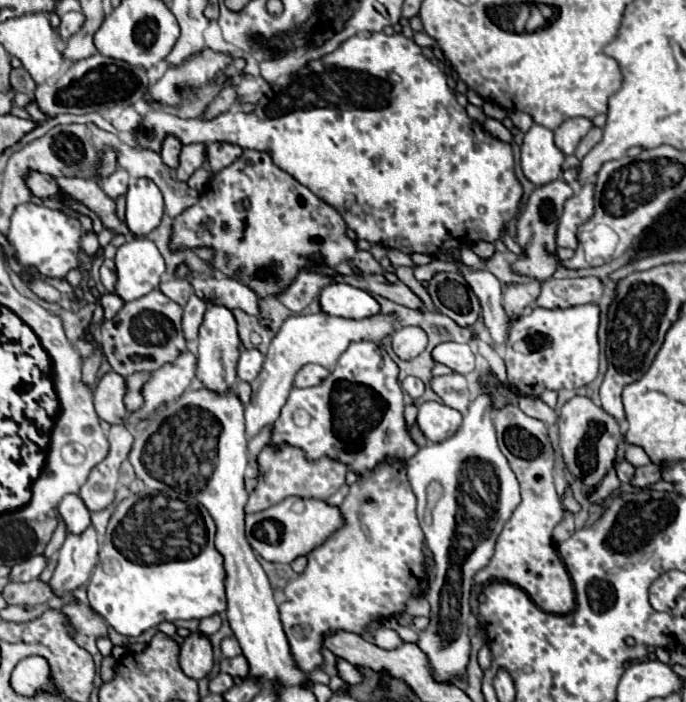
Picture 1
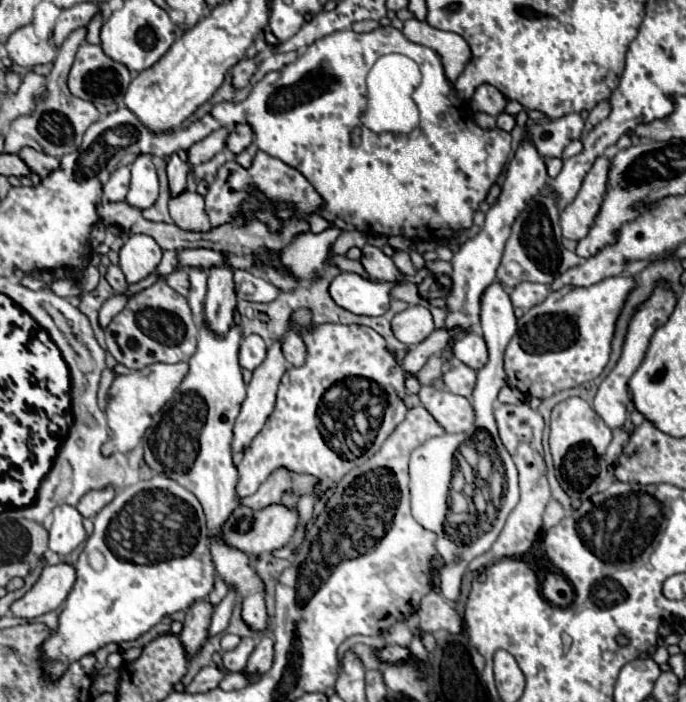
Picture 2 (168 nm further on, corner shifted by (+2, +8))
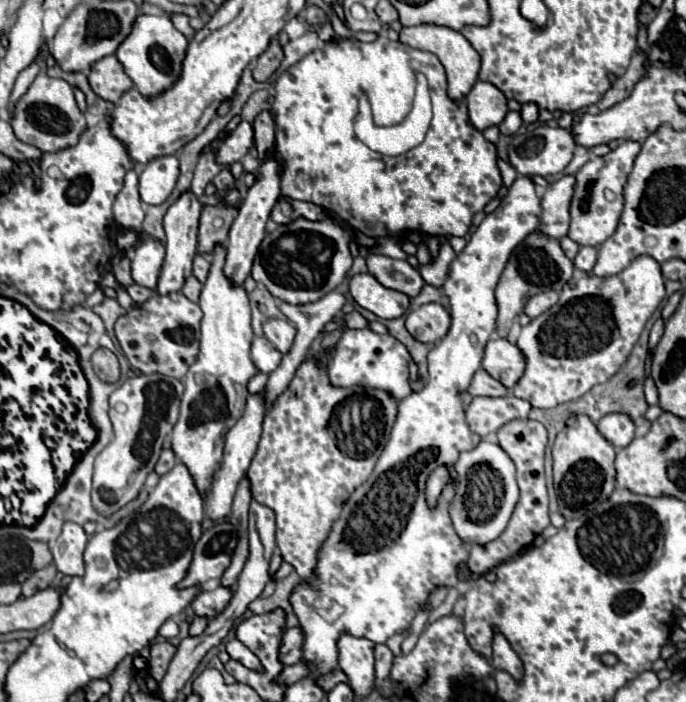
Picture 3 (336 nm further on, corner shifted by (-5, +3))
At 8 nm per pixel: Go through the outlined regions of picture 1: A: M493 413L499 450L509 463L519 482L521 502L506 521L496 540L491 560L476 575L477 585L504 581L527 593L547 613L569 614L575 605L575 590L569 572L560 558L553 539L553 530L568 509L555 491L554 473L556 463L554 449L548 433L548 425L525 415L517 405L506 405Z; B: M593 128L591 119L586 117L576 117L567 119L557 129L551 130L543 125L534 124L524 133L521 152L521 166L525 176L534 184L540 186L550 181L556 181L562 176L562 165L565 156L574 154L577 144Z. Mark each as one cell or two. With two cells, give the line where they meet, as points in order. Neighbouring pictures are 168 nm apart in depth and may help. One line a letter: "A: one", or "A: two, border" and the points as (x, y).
A: one
B: two, border (554, 130), (554, 143), (566, 155)

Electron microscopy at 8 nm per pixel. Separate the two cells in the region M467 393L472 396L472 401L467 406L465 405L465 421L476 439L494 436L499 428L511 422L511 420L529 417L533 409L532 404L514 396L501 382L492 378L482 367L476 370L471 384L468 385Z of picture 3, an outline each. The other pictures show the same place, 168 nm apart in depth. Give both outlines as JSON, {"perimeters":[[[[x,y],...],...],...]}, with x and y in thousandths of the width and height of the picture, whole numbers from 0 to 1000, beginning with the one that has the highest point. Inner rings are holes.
{"perimeters":[[[[701,523],[694,527],[681,560],[688,566],[724,567],[741,563],[743,557]]],[[[742,560],[738,564],[724,567],[710,566],[688,566],[688,571],[681,578],[678,577],[676,591],[679,604],[685,608],[685,614],[690,617],[691,624],[714,624],[724,617],[726,611],[733,608],[735,604],[745,601],[745,598],[771,594],[776,575],[771,575],[767,570],[759,570]]]]}

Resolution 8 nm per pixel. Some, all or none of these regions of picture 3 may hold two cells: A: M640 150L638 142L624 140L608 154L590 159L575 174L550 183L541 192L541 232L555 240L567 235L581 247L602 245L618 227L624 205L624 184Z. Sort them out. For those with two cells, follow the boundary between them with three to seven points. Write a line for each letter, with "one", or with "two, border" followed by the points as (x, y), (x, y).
A: two, border (575, 174), (575, 184), (572, 187), (572, 196), (568, 205), (567, 234)

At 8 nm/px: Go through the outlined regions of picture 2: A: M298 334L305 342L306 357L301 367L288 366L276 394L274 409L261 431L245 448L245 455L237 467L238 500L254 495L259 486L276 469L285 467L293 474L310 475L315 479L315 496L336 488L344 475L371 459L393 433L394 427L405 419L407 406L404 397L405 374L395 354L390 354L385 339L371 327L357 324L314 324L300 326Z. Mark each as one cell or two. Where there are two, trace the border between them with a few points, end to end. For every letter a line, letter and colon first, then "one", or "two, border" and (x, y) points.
A: one

